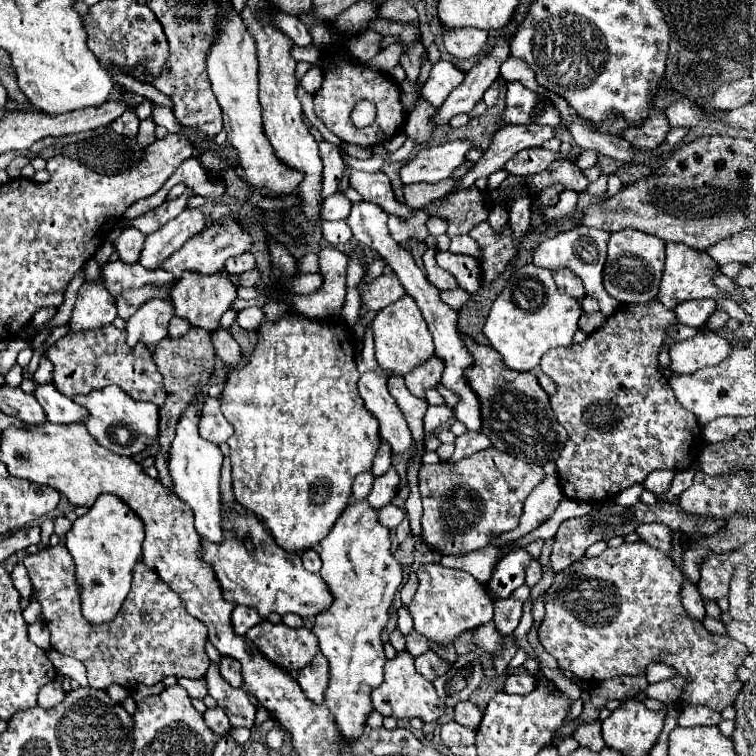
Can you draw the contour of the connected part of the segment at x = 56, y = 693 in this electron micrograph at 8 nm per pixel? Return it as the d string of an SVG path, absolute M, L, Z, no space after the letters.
M55 679L53 683L47 683L39 691L39 707L43 707L43 709L57 707L65 699L65 695L67 695L67 691L63 689L63 683L59 679Z

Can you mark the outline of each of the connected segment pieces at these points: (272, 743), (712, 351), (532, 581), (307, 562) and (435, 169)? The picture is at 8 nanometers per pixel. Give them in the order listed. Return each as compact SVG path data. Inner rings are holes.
M277 723L277 727L267 735L267 747L279 749L279 747L283 745L283 735L285 735L285 731L283 731L283 727Z
M705 327L695 337L679 341L669 351L671 355L671 369L685 373L695 373L697 369L719 365L727 355L731 355L731 343L723 339L719 333Z
M533 561L527 567L527 581L525 581L525 585L535 587L539 583L539 579L541 579L541 565L539 565L539 561Z
M307 549L307 551L301 555L301 559L303 559L303 567L305 567L307 571L311 571L311 573L319 573L319 571L321 571L321 559L319 559L319 555L317 555L313 549Z
M455 139L437 147L421 149L413 161L401 169L403 183L439 183L453 175L453 171L467 163L467 153L473 149L473 141Z

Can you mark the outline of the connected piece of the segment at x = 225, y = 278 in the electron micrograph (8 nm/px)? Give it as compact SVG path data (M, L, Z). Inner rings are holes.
M187 271L173 285L169 297L173 299L175 315L189 319L189 323L193 323L193 327L203 327L207 331L215 331L219 327L221 315L229 309L231 301L237 297L235 291L237 289L235 289L235 285L231 283L229 275L225 271L217 271L213 275L201 275L201 273L195 273L195 271Z

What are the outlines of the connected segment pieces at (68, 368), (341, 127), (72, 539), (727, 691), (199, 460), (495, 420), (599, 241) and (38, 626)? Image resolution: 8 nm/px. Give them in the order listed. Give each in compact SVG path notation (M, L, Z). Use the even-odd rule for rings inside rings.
M113 323L103 325L91 331L67 333L53 347L47 349L47 357L53 363L53 383L55 387L67 395L87 395L95 389L103 389L107 385L119 385L127 395L137 401L151 401L155 405L165 403L165 389L163 389L163 375L157 371L151 351L145 343L137 343L129 347L125 341L125 329L117 329Z
M335 33L333 43L323 47L323 61L333 63L323 71L323 85L315 93L315 115L325 123L329 131L333 131L339 139L359 145L359 147L375 147L377 143L387 143L399 129L407 123L407 109L401 103L401 87L399 83L385 71L377 71L361 63L347 49L347 43L353 39L351 33ZM359 101L371 101L377 107L377 117L371 125L359 129L351 121L351 111Z
M111 493L97 497L89 513L77 517L69 533L65 535L65 545L75 561L75 581L81 591L81 613L89 623L111 623L119 613L131 581L133 567L143 559L141 543L145 539L143 521L123 499Z
M643 541L623 543L615 549L605 549L599 557L581 557L571 567L557 573L545 599L545 619L539 627L539 641L545 651L557 659L561 669L575 673L587 683L643 673L651 661L667 663L675 667L679 675L691 679L681 697L683 705L707 705L713 711L723 711L723 707L731 705L741 691L737 669L743 665L749 651L731 637L711 635L701 623L685 613L679 595L683 575L667 555L657 553L659 551L647 547Z
M193 403L193 407L189 407L183 413L181 421L177 423L177 435L169 449L167 467L173 481L173 491L193 509L195 531L211 543L223 543L225 537L221 527L221 495L219 495L219 475L223 465L223 453L217 445L201 439L197 431L197 421L199 421L199 405Z
M461 333L461 339L467 351L473 355L473 365L465 369L465 379L479 397L483 419L481 431L489 437L491 445L497 451L515 455L517 459L529 463L541 465L541 455L545 455L547 461L555 461L563 449L563 443L567 441L567 433L555 419L549 405L549 395L541 389L537 377L529 371L509 369L491 345L479 345L465 333Z
M577 227L571 231L561 231L555 237L543 241L535 253L533 253L533 263L537 267L545 267L549 271L555 271L559 267L569 267L575 275L579 275L583 279L585 291L587 295L595 297L601 305L601 313L605 317L613 315L617 309L617 301L605 291L603 287L603 263L605 263L605 253L607 253L607 241L609 241L609 233L601 231L601 229L589 229L589 227Z
M33 623L33 625L29 625L29 639L31 639L37 647L41 647L43 651L51 651L47 625L43 625L43 623Z

